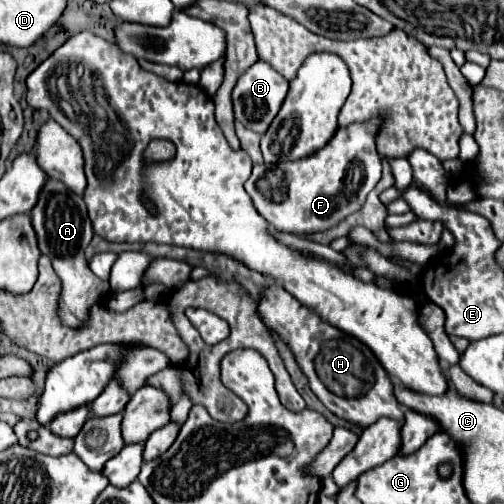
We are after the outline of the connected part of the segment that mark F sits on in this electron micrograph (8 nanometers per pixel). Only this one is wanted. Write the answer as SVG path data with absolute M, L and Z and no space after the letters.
M374 123L340 127L330 143L314 155L272 165L254 165L246 191L256 211L272 227L286 233L318 233L336 227L348 215L362 209L366 195L374 189L382 173L382 159L374 143Z

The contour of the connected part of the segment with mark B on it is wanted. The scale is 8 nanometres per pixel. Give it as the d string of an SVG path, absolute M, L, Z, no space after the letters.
M256 61L236 83L234 87L234 113L236 119L240 123L244 123L248 129L256 131L256 133L264 133L268 129L268 125L272 123L272 119L276 117L276 113L282 107L282 101L286 99L288 93L288 81L276 73L268 63L264 61Z

